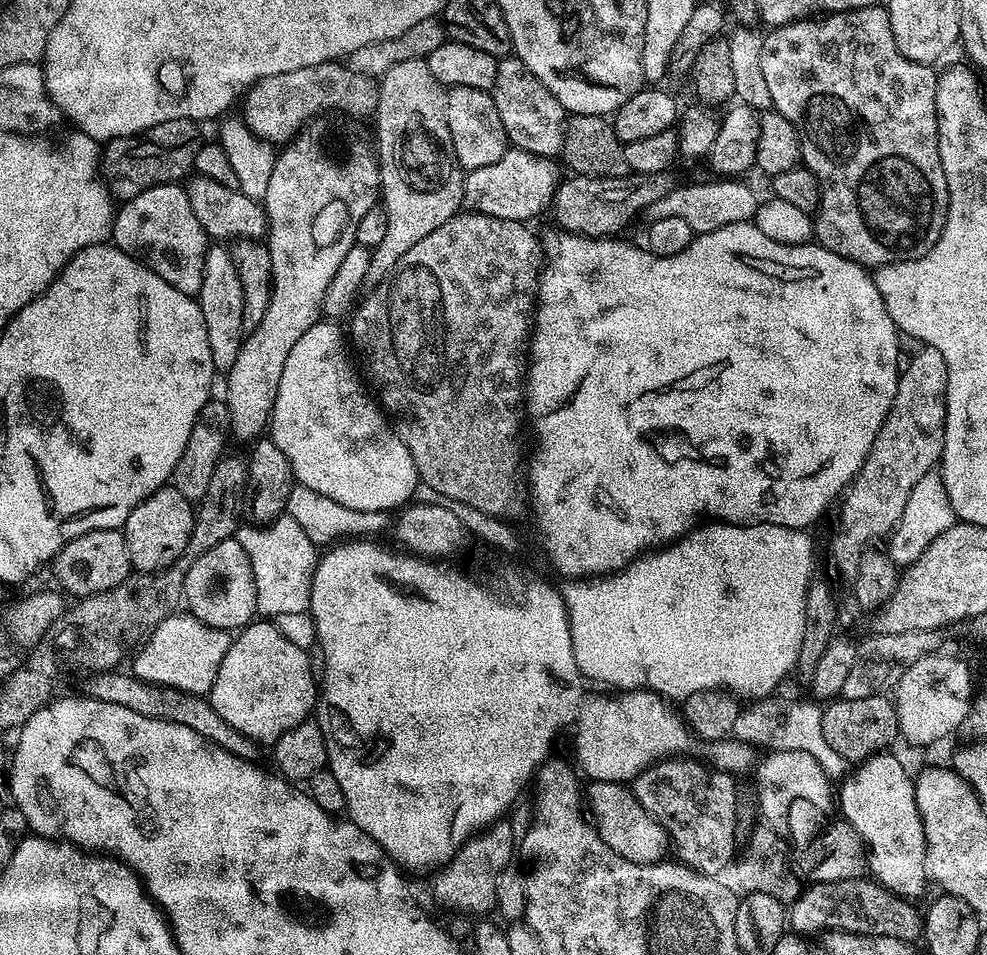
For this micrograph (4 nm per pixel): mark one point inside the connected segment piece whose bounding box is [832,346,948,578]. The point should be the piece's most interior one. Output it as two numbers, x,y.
909,443

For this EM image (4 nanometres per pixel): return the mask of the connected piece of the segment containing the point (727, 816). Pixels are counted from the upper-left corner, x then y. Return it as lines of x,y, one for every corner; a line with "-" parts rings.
669,758
651,764
630,787
640,805
668,833
675,859
695,872
719,877
738,852
736,784
731,775
692,758

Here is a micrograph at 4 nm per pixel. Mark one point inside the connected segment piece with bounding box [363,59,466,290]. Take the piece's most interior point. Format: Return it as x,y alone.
421,181

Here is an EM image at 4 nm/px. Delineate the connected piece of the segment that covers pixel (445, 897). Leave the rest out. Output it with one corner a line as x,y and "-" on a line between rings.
497,822
487,830
467,840
454,854
449,864
439,869
436,885
432,892
436,900
444,908
452,912
465,912
468,916
480,916
483,912
493,911
496,908
496,881
495,870
503,870
514,860
514,828
511,823

